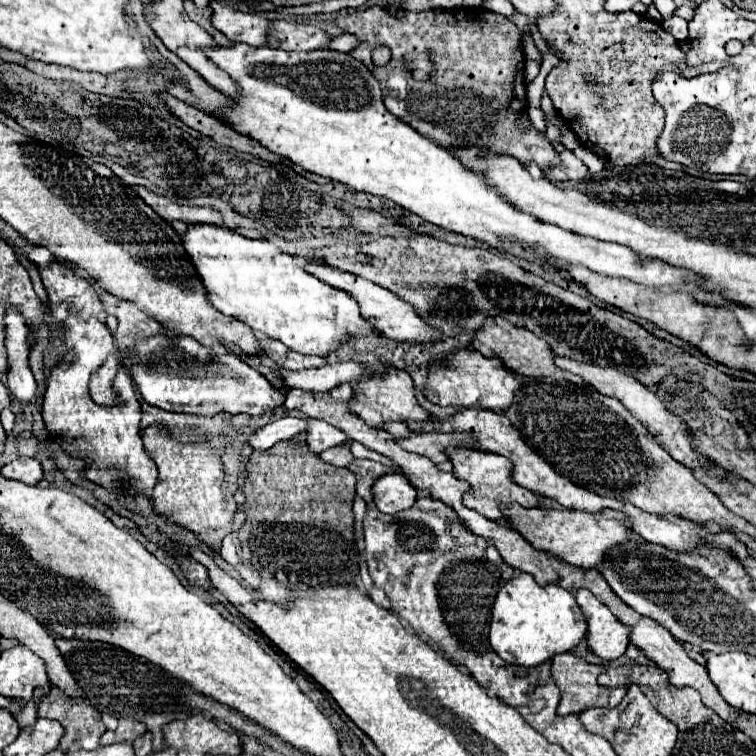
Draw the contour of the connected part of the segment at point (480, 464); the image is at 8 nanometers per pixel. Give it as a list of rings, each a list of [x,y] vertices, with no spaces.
[[[446,447],[446,455],[454,467],[452,471],[454,477],[470,483],[470,491],[464,493],[464,501],[462,501],[466,503],[468,509],[478,511],[488,519],[500,521],[504,517],[498,503],[520,503],[522,507],[538,507],[542,503],[542,497],[538,497],[536,493],[530,493],[528,489],[522,489],[510,479],[512,463],[506,457],[494,455],[494,453],[482,453],[476,449],[462,449],[462,447],[450,447],[450,449]]]

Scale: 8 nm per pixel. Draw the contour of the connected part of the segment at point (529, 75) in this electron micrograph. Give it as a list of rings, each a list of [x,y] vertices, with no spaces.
[[[542,58],[539,62],[531,59],[526,60],[524,68],[524,78],[527,85],[530,84],[539,74],[541,64]]]

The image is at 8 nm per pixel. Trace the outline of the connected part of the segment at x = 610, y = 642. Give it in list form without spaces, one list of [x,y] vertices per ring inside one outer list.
[[[578,589],[576,601],[588,623],[588,651],[604,661],[622,657],[628,647],[630,629],[626,629],[588,589]]]

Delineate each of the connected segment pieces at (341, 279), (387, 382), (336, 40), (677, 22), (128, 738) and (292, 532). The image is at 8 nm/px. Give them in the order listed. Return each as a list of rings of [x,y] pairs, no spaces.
[[[308,263],[308,265],[304,265],[304,269],[308,273],[312,273],[314,277],[318,277],[320,281],[324,281],[326,285],[332,285],[334,289],[350,293],[350,297],[354,297],[360,305],[362,319],[366,319],[380,335],[396,339],[396,341],[414,341],[414,343],[430,343],[430,341],[440,339],[440,333],[436,329],[430,329],[430,325],[426,325],[420,317],[416,317],[416,313],[414,313],[414,309],[410,309],[410,305],[406,305],[400,297],[394,297],[394,293],[390,293],[388,289],[382,289],[380,285],[376,285],[368,279],[362,279],[352,273],[344,273],[336,267],[328,267],[328,265]]]
[[[386,365],[384,373],[364,377],[358,381],[358,389],[354,391],[354,397],[348,409],[360,419],[364,419],[370,427],[380,427],[384,421],[426,421],[430,419],[430,413],[424,407],[420,407],[414,397],[414,383],[410,375],[390,365]]]
[[[336,35],[328,41],[328,45],[324,49],[330,49],[330,51],[344,51],[344,49],[352,49],[356,45],[356,37],[350,37],[350,35]]]
[[[673,16],[668,20],[664,20],[661,26],[664,30],[671,33],[676,40],[681,42],[688,39],[688,23],[688,21],[678,16]]]
[[[124,717],[120,719],[120,725],[118,729],[112,733],[112,731],[106,731],[100,739],[100,745],[112,745],[112,743],[120,743],[120,741],[126,741],[126,743],[134,743],[140,735],[146,733],[146,727],[144,723],[132,719],[132,717]]]
[[[278,441],[278,445],[266,451],[254,451],[246,463],[246,501],[242,503],[246,521],[238,531],[240,543],[250,547],[258,567],[268,569],[278,581],[296,575],[298,581],[308,587],[322,587],[326,583],[354,587],[360,565],[352,513],[352,501],[356,495],[354,483],[356,477],[350,469],[324,463],[306,445],[298,445],[298,441]]]

